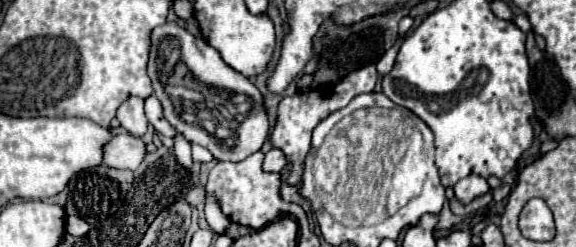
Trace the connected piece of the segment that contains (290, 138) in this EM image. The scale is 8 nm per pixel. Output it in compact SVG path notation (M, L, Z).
M366 65L358 71L352 71L350 75L346 75L340 83L332 85L332 87L324 87L324 89L310 89L310 91L298 91L292 97L284 97L278 105L278 117L276 117L276 125L270 131L270 143L272 149L280 149L286 155L290 169L290 175L286 179L288 185L298 187L302 181L302 171L304 171L304 159L310 151L310 141L312 141L312 131L314 127L326 119L332 111L338 111L342 107L346 107L350 103L350 99L354 99L360 93L372 93L374 85L378 81L378 71L376 65Z

